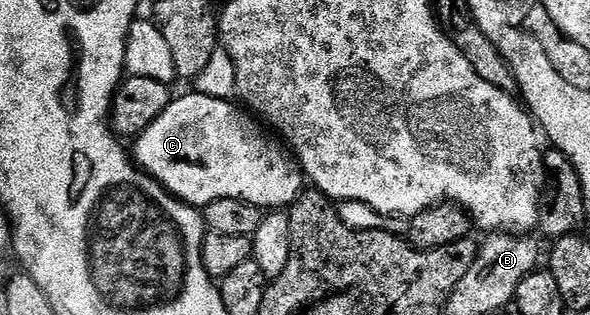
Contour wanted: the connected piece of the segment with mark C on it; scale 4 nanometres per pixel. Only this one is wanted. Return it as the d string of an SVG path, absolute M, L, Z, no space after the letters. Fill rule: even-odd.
M190 90L179 100L178 97L171 99L168 110L164 110L164 114L137 137L135 144L138 145L132 148L132 152L138 167L185 204L205 206L220 198L236 198L263 210L289 209L304 191L304 173L297 159L277 139L269 140L267 129L249 111L235 104L205 96L196 90Z

